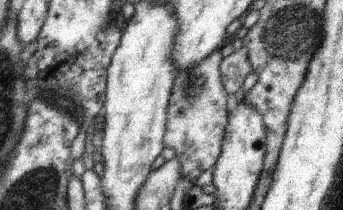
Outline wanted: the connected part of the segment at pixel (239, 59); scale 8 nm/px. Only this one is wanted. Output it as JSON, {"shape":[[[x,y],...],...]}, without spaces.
{"shape":[[[242,47],[229,56],[222,58],[220,62],[222,85],[224,85],[224,89],[230,97],[242,88],[244,78],[253,71],[247,57],[247,51],[246,47]]]}

